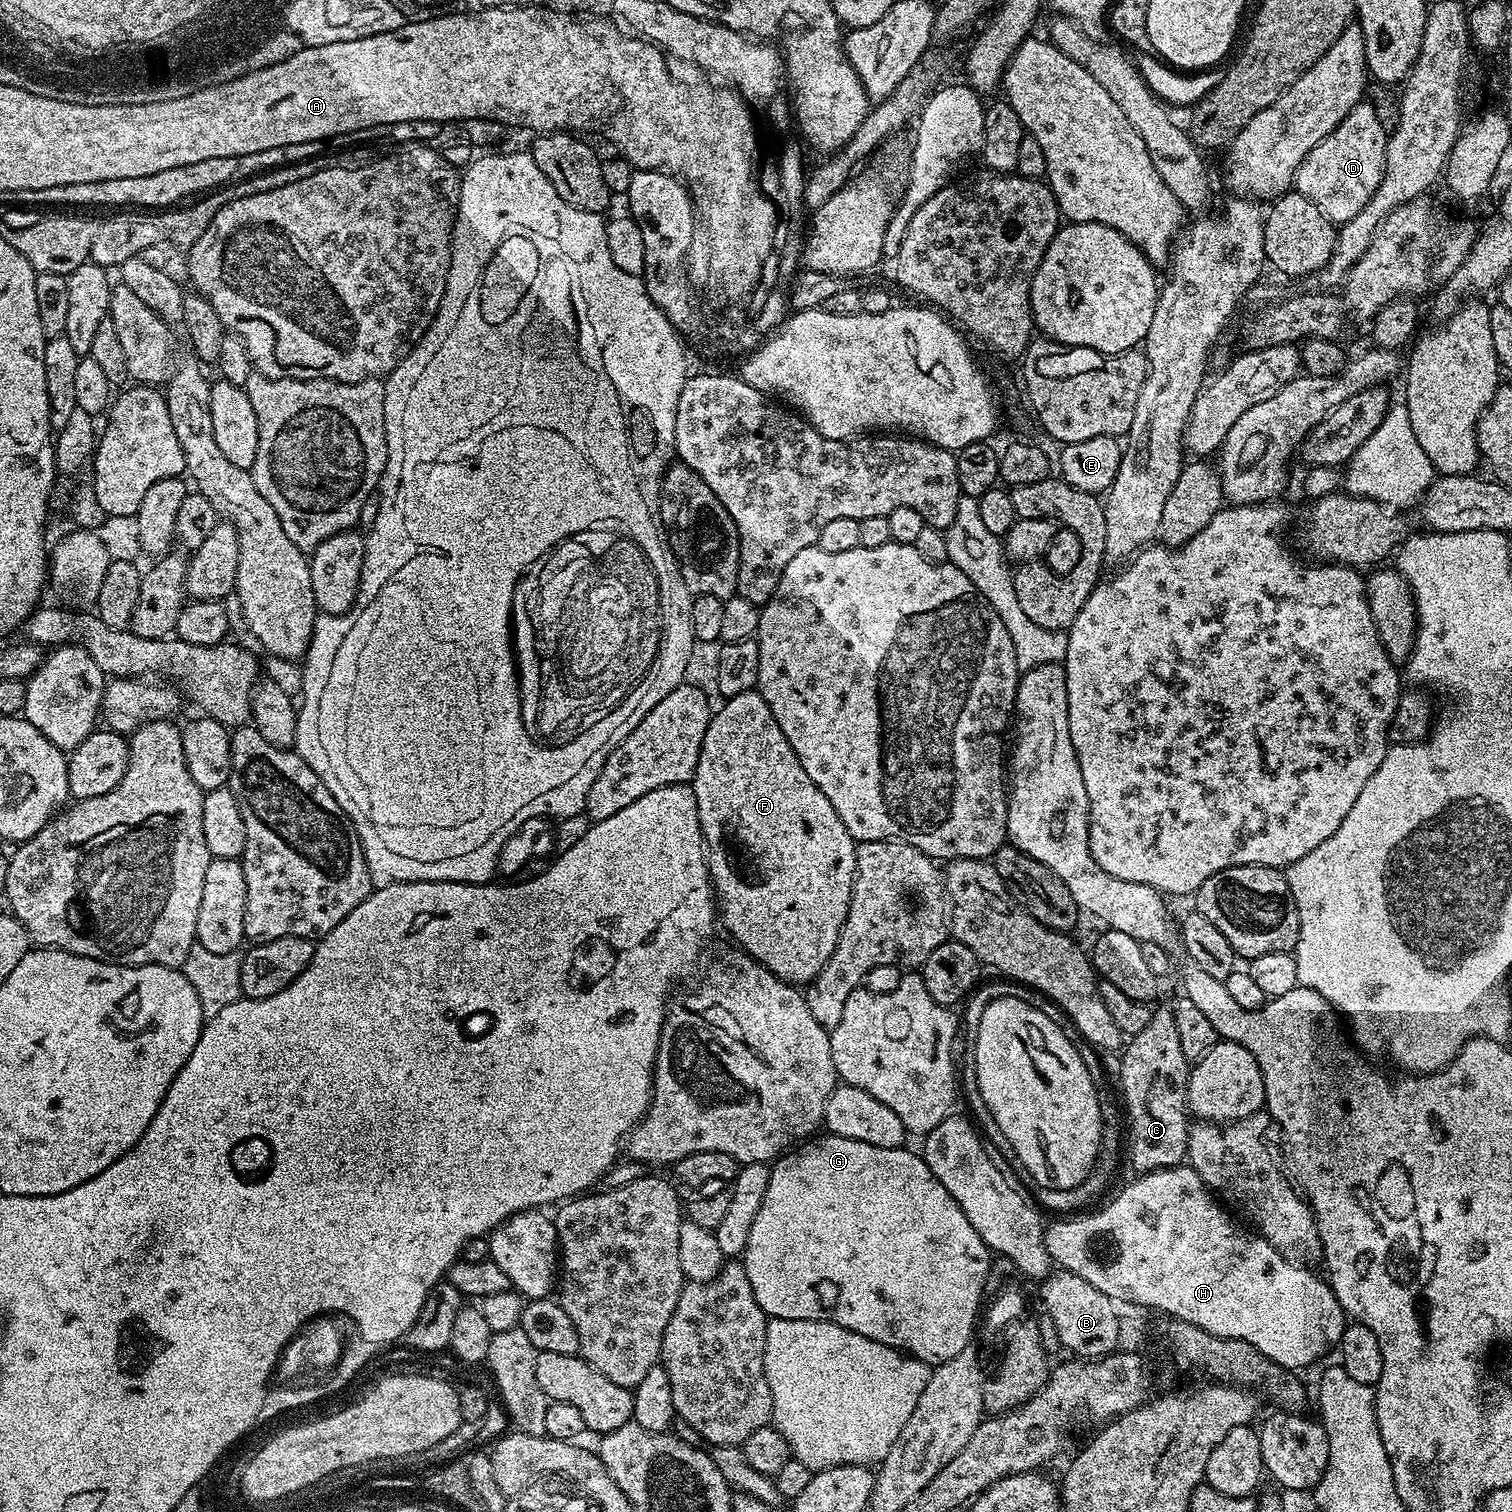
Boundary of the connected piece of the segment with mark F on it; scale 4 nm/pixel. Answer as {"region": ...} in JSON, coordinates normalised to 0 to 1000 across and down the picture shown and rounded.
{"region":[[[502,457],[491,458],[487,460],[482,460],[478,468],[472,470],[471,477],[468,478],[467,488],[464,488],[464,499],[462,501],[460,511],[458,513],[456,521],[459,522],[459,528],[462,530],[462,544],[464,546],[466,560],[468,567],[468,580],[471,581],[471,589],[475,608],[479,614],[487,622],[489,626],[507,642],[512,644],[515,648],[519,648],[524,652],[534,651],[549,636],[549,631],[554,626],[554,618],[560,610],[561,597],[563,593],[563,584],[566,580],[567,556],[563,555],[562,549],[557,546],[557,541],[554,541],[554,536],[549,533],[549,528],[536,517],[536,512],[530,509],[530,504],[528,504],[528,499],[520,491],[520,485],[517,485],[517,480],[512,478],[509,472],[509,467]]]}

